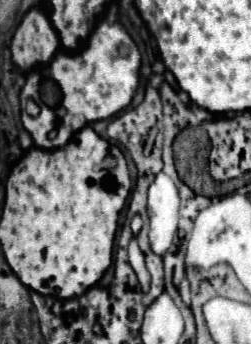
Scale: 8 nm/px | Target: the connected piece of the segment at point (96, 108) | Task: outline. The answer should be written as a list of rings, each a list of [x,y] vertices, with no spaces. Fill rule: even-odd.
[[[101,20],[93,34],[89,36],[87,48],[75,56],[69,56],[69,52],[57,52],[49,64],[49,76],[61,86],[63,90],[63,106],[53,110],[45,106],[39,98],[35,82],[27,82],[27,86],[21,92],[21,120],[23,126],[33,136],[33,142],[39,148],[55,150],[71,140],[71,136],[81,130],[83,126],[111,118],[119,114],[123,108],[131,104],[131,98],[139,86],[139,66],[141,66],[141,54],[129,32],[119,24],[109,24]],[[121,52],[129,52],[127,56],[121,56]],[[35,100],[41,108],[39,116],[33,118],[25,112],[25,102]]]

